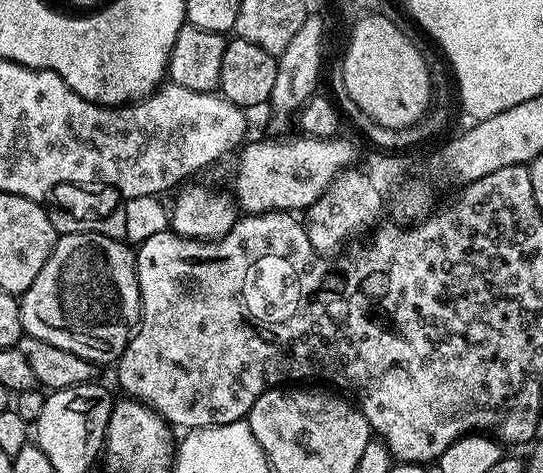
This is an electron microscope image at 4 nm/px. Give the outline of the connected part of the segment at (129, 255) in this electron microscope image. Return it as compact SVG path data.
M96 230L73 231L58 235L57 245L51 250L47 262L43 262L43 270L39 270L29 289L20 293L21 330L24 335L59 346L59 350L71 350L71 354L87 358L94 366L112 365L127 346L141 314L137 258L134 249L128 248L124 239L116 240Z

